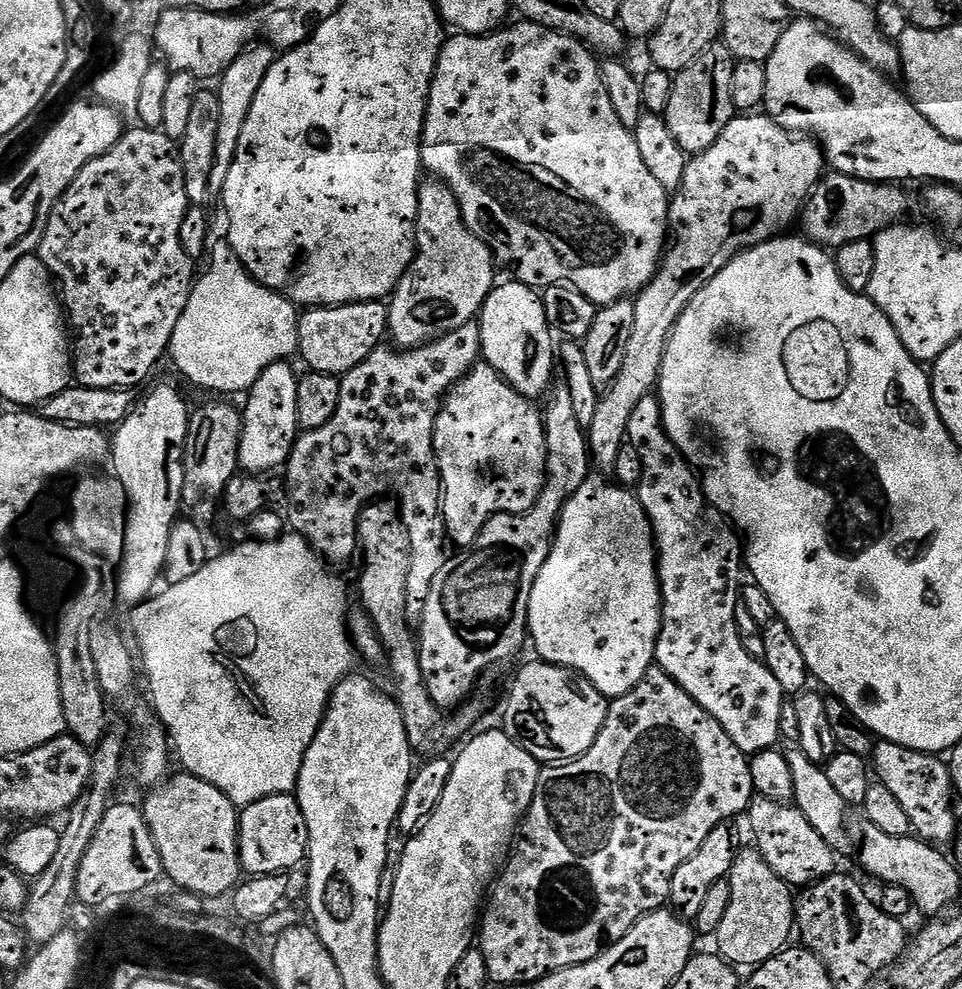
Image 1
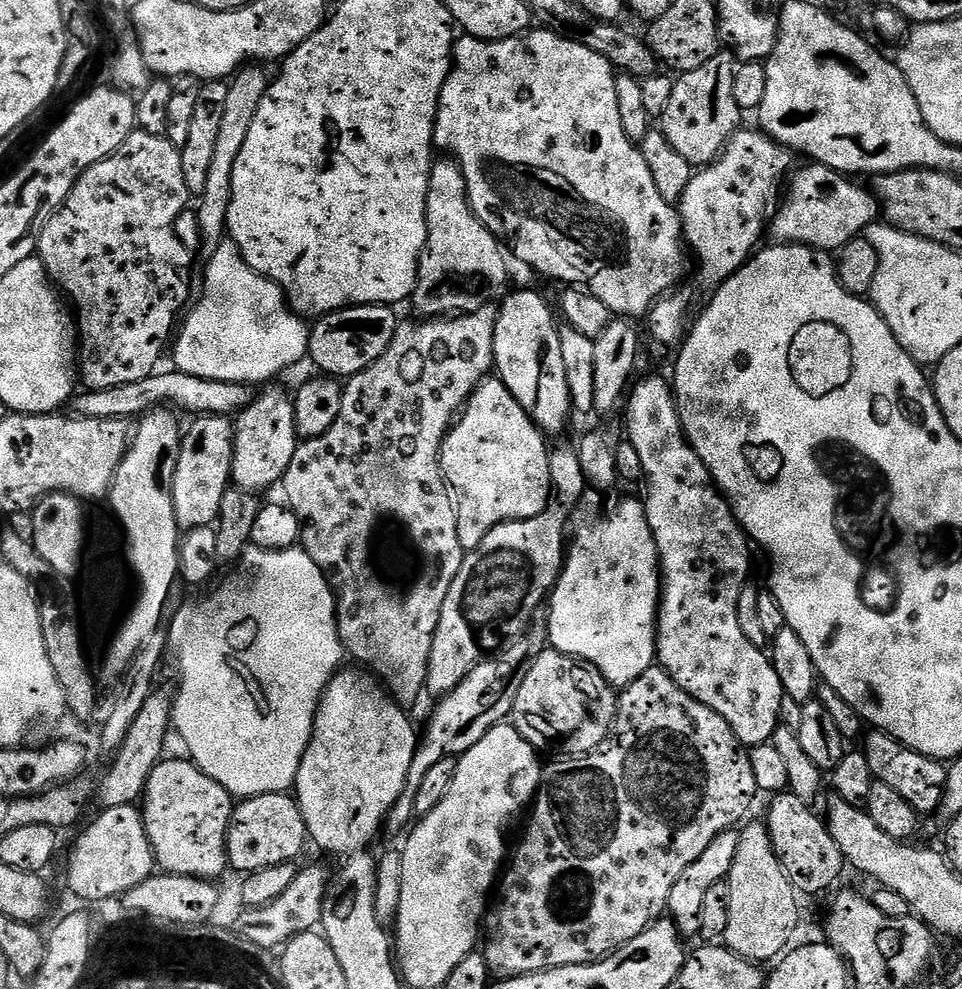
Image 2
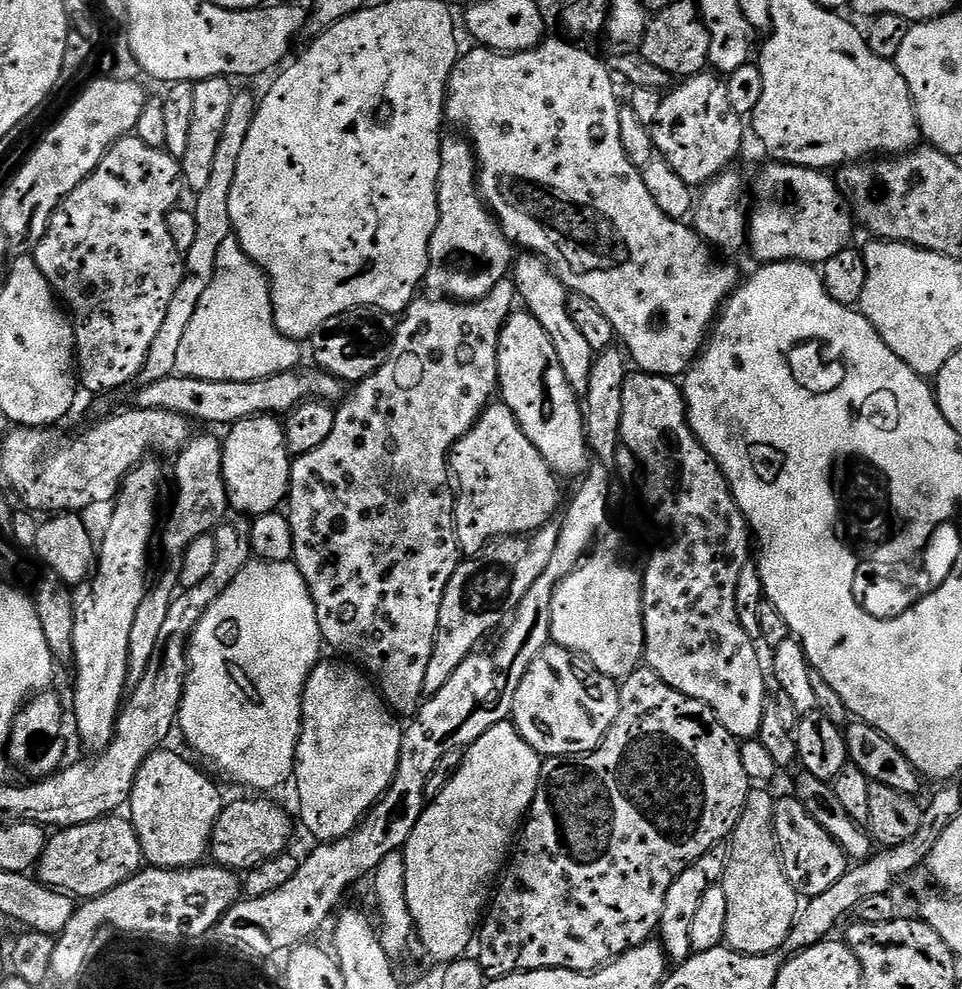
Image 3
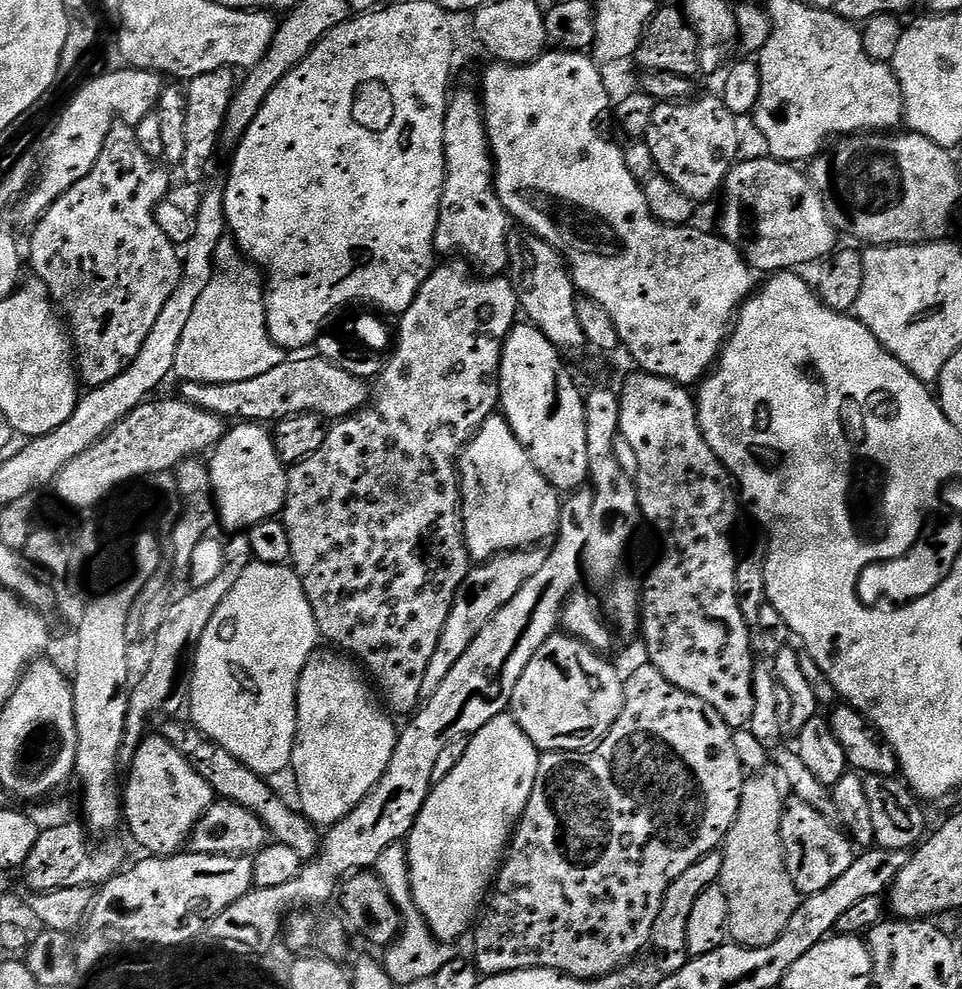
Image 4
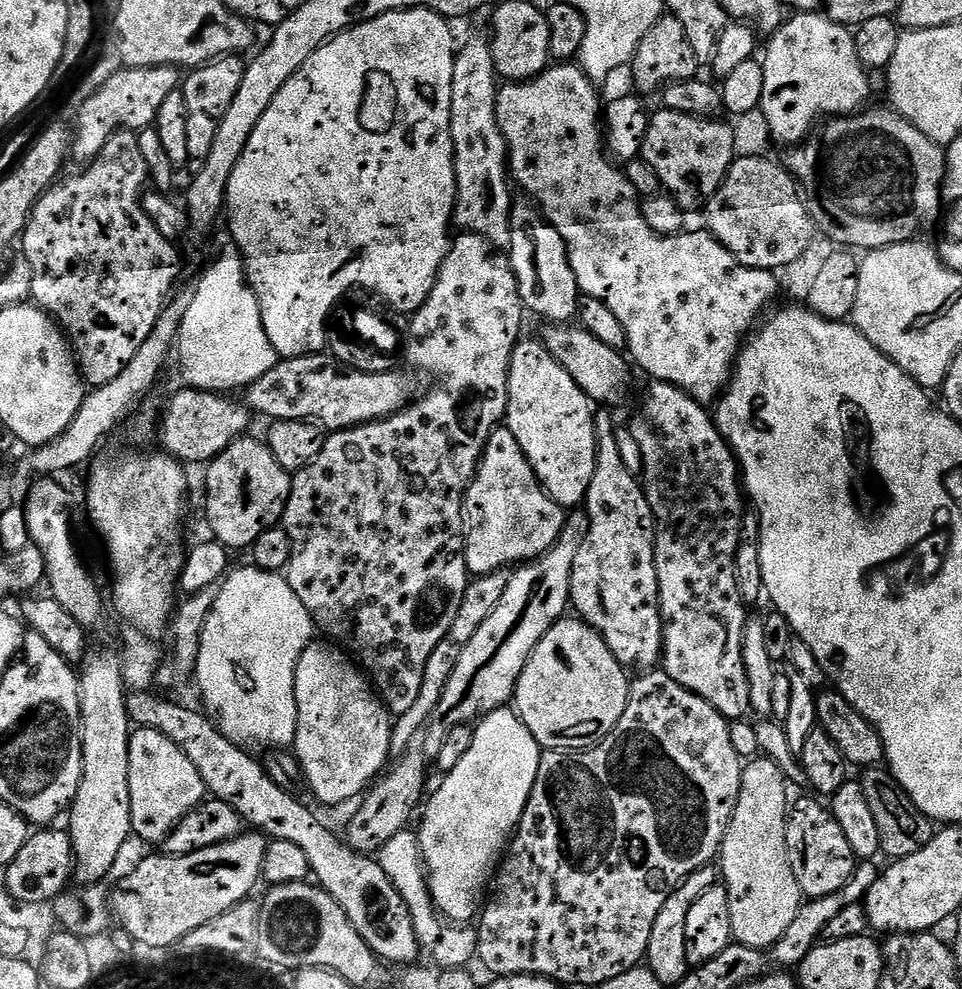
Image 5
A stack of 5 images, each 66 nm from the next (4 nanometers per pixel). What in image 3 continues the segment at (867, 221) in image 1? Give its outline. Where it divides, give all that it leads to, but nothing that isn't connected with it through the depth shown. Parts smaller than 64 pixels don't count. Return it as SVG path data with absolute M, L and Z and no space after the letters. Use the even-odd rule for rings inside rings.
M768 162L756 180L756 212L748 218L747 247L760 264L802 260L822 266L853 243L854 216L835 179L819 168Z

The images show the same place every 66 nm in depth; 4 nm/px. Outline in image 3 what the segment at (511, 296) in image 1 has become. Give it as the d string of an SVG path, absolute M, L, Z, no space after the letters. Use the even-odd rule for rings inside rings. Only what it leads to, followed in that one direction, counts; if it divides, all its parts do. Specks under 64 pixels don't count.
M527 310L513 311L508 321L504 323L504 329L500 335L498 346L498 370L500 382L499 395L502 402L518 418L518 426L534 442L538 454L542 454L544 461L552 467L557 477L579 477L587 469L590 463L590 449L588 436L584 433L584 410L578 393L566 382L566 373L562 370L562 362L558 362L558 354L554 351L554 342L550 342L550 334L542 330L542 322L532 316Z

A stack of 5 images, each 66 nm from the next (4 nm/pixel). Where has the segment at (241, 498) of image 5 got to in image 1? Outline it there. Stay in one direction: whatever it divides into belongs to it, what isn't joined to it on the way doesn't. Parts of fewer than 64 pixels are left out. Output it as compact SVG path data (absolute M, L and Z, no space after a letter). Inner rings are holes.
M281 362L270 366L266 370L262 370L262 374L254 382L254 386L248 389L246 393L246 399L244 406L242 405L242 415L243 415L243 428L240 434L240 449L237 452L237 458L239 460L239 467L243 469L245 473L248 474L268 474L264 472L272 472L276 467L287 465L288 456L292 453L292 448L296 445L296 437L298 435L298 372L295 372L291 368L291 363Z

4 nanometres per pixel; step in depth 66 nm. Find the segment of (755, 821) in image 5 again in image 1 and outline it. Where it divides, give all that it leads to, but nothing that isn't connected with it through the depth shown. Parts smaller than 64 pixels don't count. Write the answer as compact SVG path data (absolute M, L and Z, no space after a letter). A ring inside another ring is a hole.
M741 851L732 864L732 871L727 877L732 891L730 907L722 917L722 926L718 926L714 933L715 951L733 966L765 964L789 947L791 940L788 939L794 936L796 906L793 889L774 874L759 851L751 851Z

